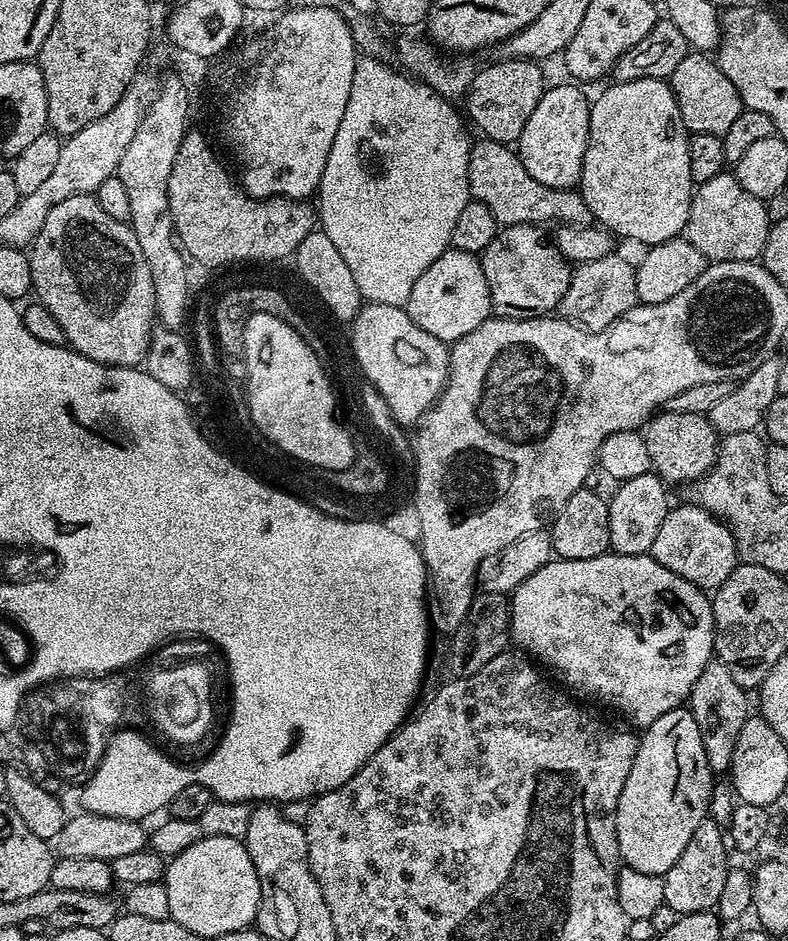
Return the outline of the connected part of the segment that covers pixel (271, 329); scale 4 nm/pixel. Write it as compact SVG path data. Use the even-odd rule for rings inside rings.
M252 313L244 327L247 411L260 436L281 453L316 468L346 471L355 463L356 445L336 421L333 381L314 350L286 322L270 314Z

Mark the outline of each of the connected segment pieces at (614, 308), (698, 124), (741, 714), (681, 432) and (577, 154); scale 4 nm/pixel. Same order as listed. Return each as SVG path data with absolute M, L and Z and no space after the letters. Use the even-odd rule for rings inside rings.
M618 254L579 265L572 274L570 286L560 299L559 315L587 329L601 332L637 303L637 276L635 265Z
M695 50L689 51L686 58L674 70L670 78L670 87L678 102L678 110L685 128L689 133L701 132L723 136L734 126L734 118L742 111L738 90L722 74L719 63L711 55Z
M717 660L709 661L692 687L688 706L700 730L708 769L714 774L727 773L732 767L738 734L741 733L741 728L750 715L746 696L747 691L738 686L733 675Z
M681 410L668 411L653 415L642 432L652 468L669 485L684 484L687 480L695 482L712 469L712 463L716 460L718 433L708 421L707 415Z
M567 83L545 91L518 141L520 161L535 180L548 188L571 189L579 181L588 145L589 97L584 97L575 83Z

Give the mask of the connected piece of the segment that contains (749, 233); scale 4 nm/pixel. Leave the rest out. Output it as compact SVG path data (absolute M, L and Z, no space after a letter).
M722 171L693 191L686 239L695 248L702 250L705 260L759 261L763 257L769 231L767 203L743 188L736 181L735 175Z

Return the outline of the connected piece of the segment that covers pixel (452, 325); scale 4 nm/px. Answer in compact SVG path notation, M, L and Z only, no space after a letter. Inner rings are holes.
M449 247L426 270L426 274L422 274L422 278L414 282L406 311L419 328L441 342L462 340L465 336L471 336L477 328L485 327L494 309L481 257L475 252Z

